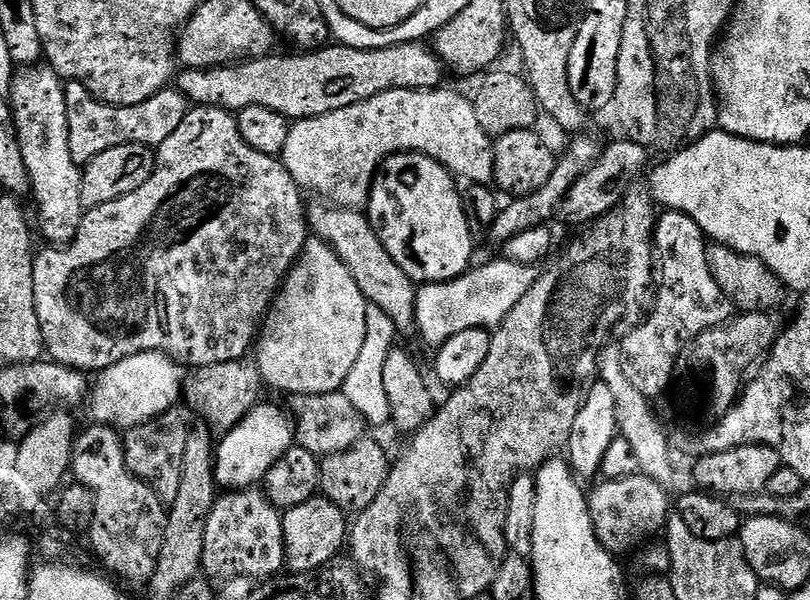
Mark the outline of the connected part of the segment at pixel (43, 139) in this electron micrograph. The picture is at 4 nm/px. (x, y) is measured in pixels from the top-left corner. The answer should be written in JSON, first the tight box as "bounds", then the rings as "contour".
{"bounds":[7,62,86,246],"contour":[[[41,62],[24,66],[12,79],[12,93],[7,100],[12,108],[18,146],[29,172],[31,199],[36,199],[40,232],[52,246],[69,244],[78,234],[86,209],[82,206],[81,165],[70,158],[70,121],[66,118],[65,81],[53,68]]]}

